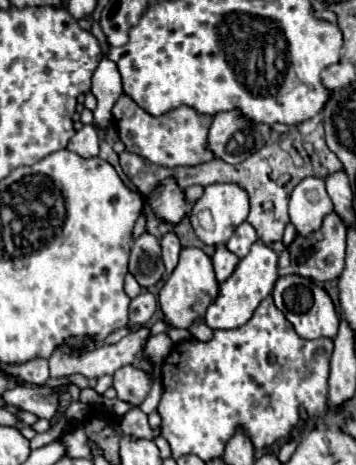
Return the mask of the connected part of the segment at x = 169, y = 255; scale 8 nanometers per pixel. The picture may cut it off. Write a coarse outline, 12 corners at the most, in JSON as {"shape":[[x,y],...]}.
{"shape":[[176,234],[162,240],[162,258],[166,272],[172,274],[178,266],[180,242]]}

